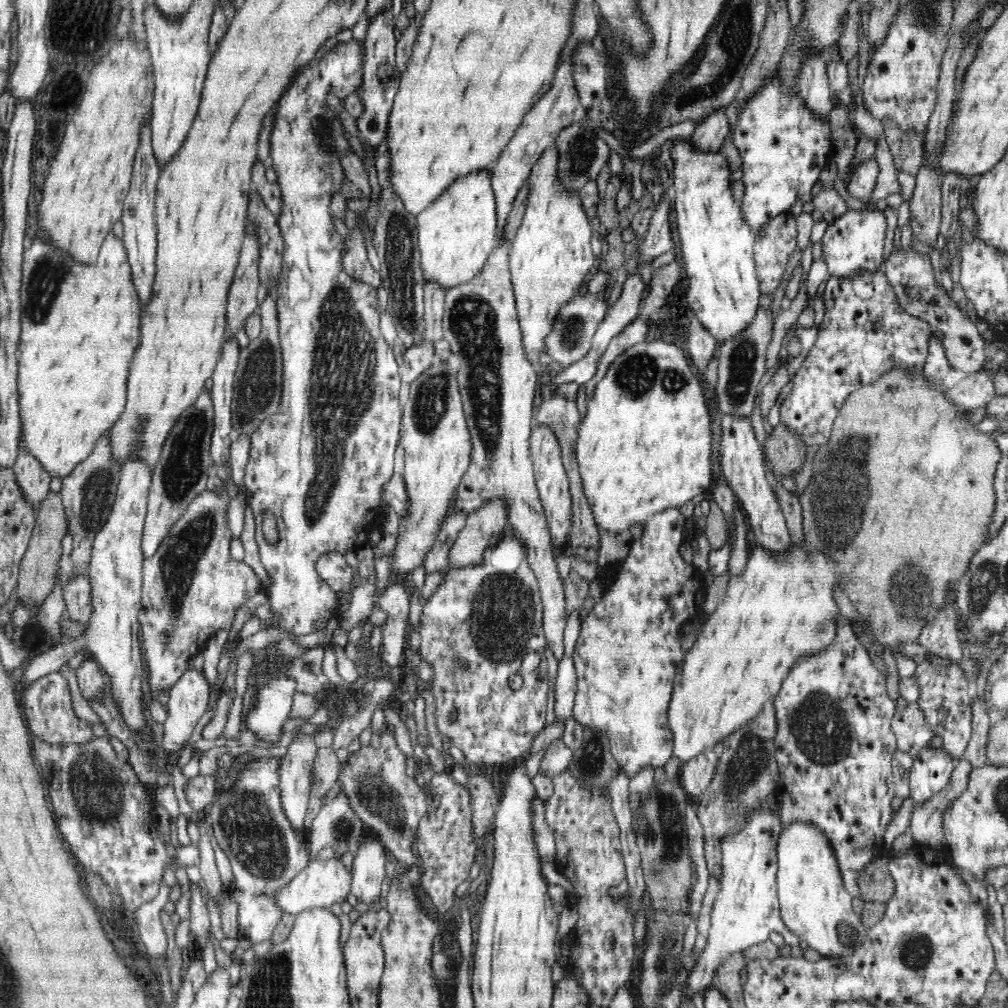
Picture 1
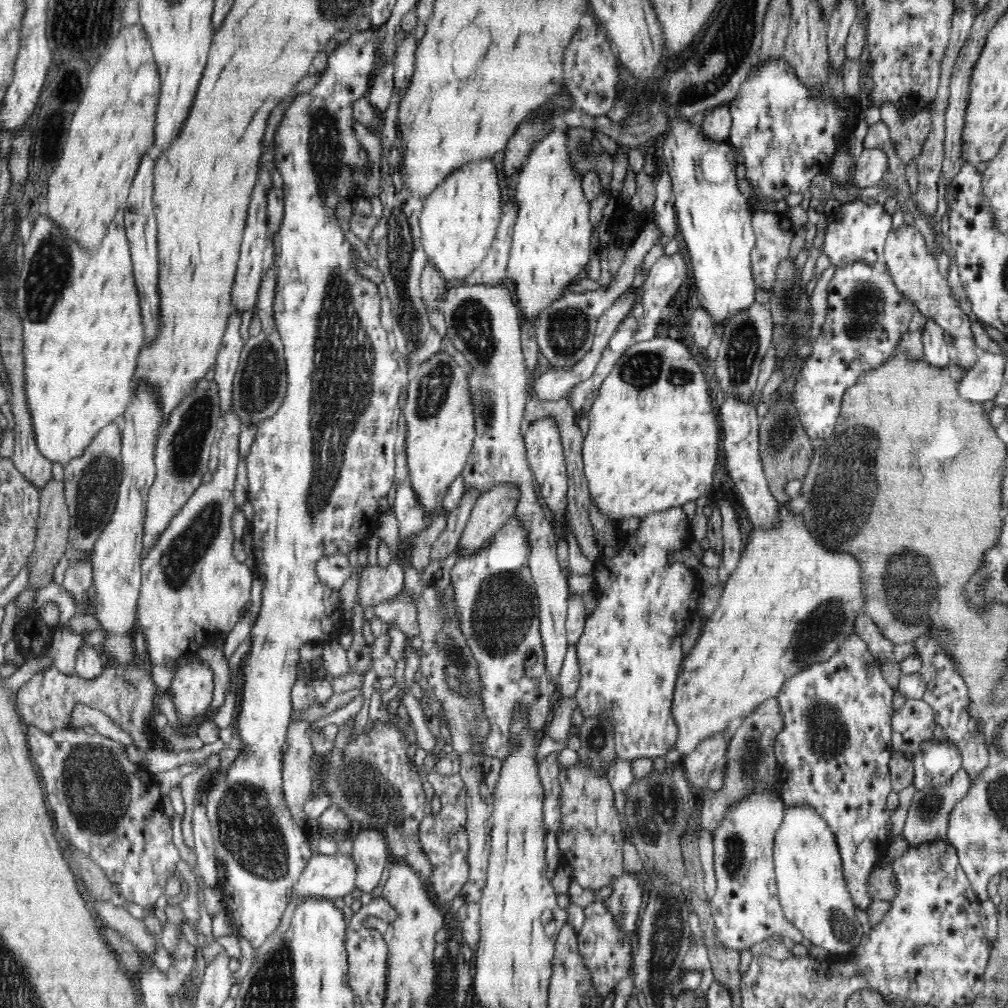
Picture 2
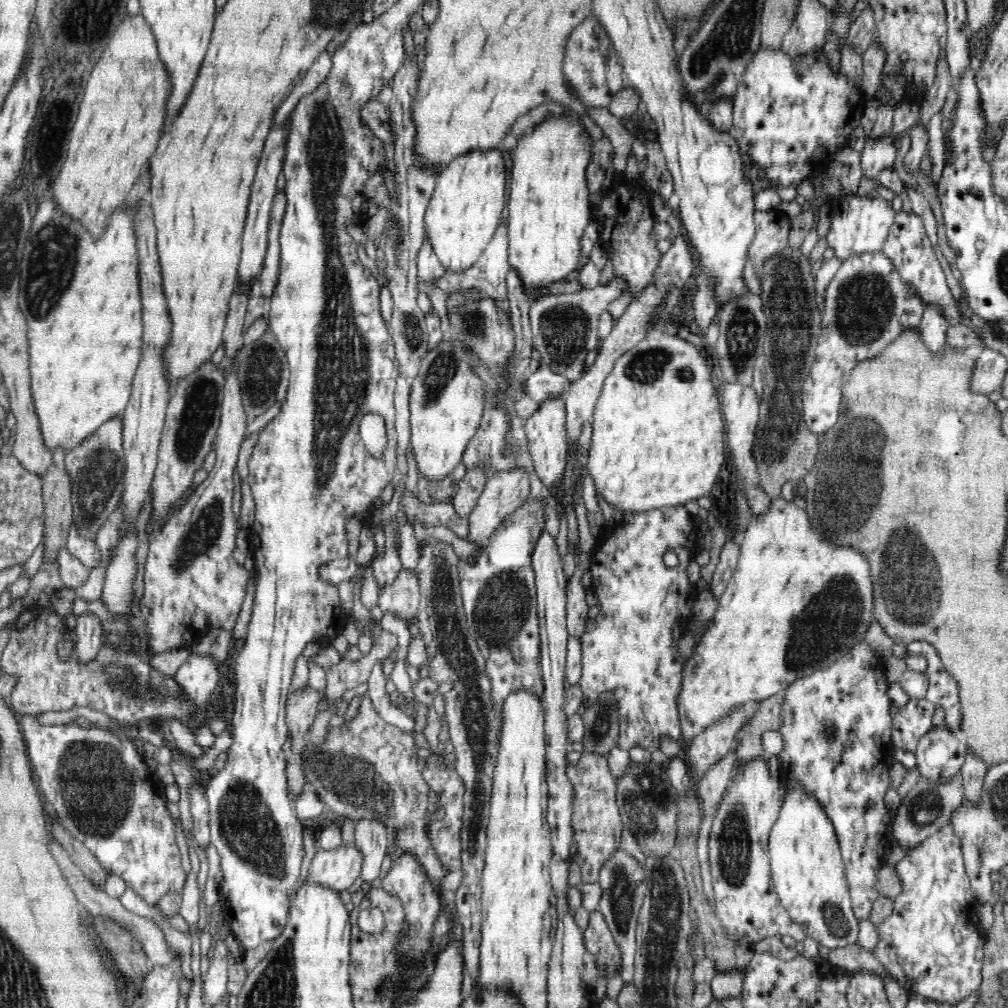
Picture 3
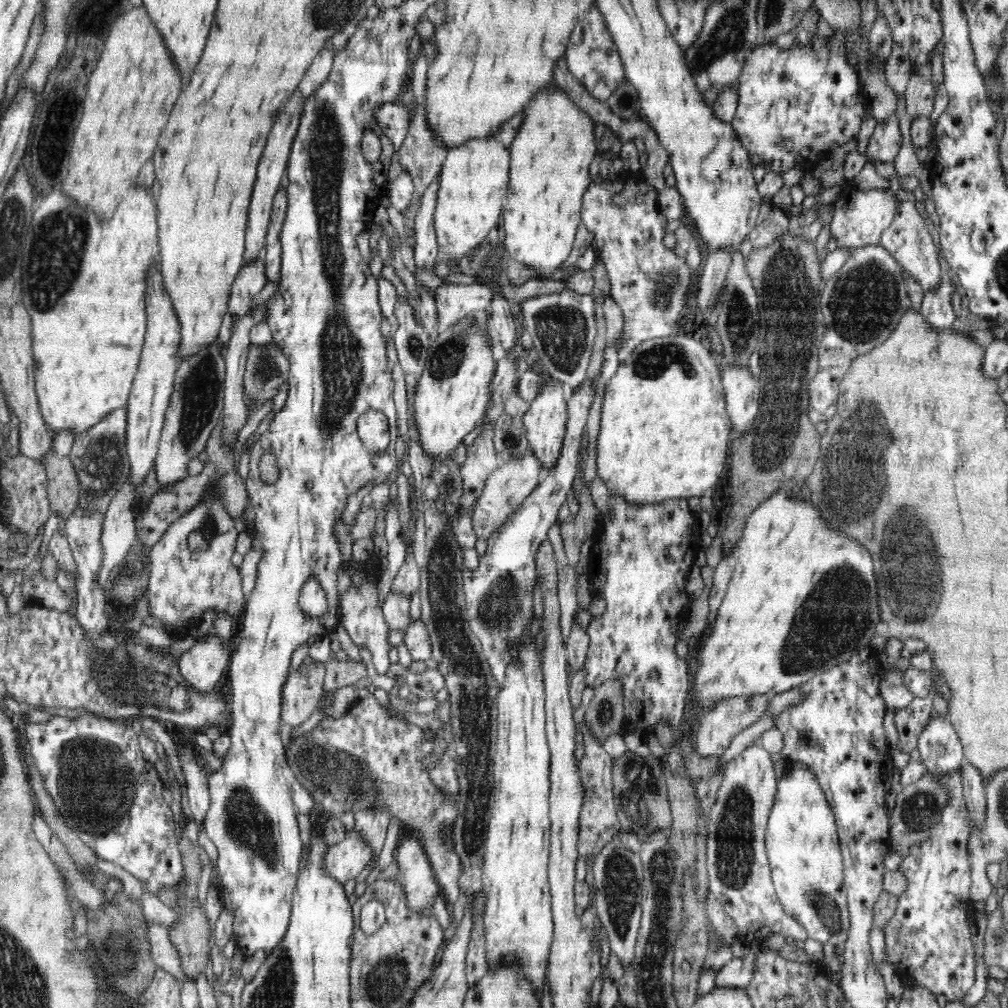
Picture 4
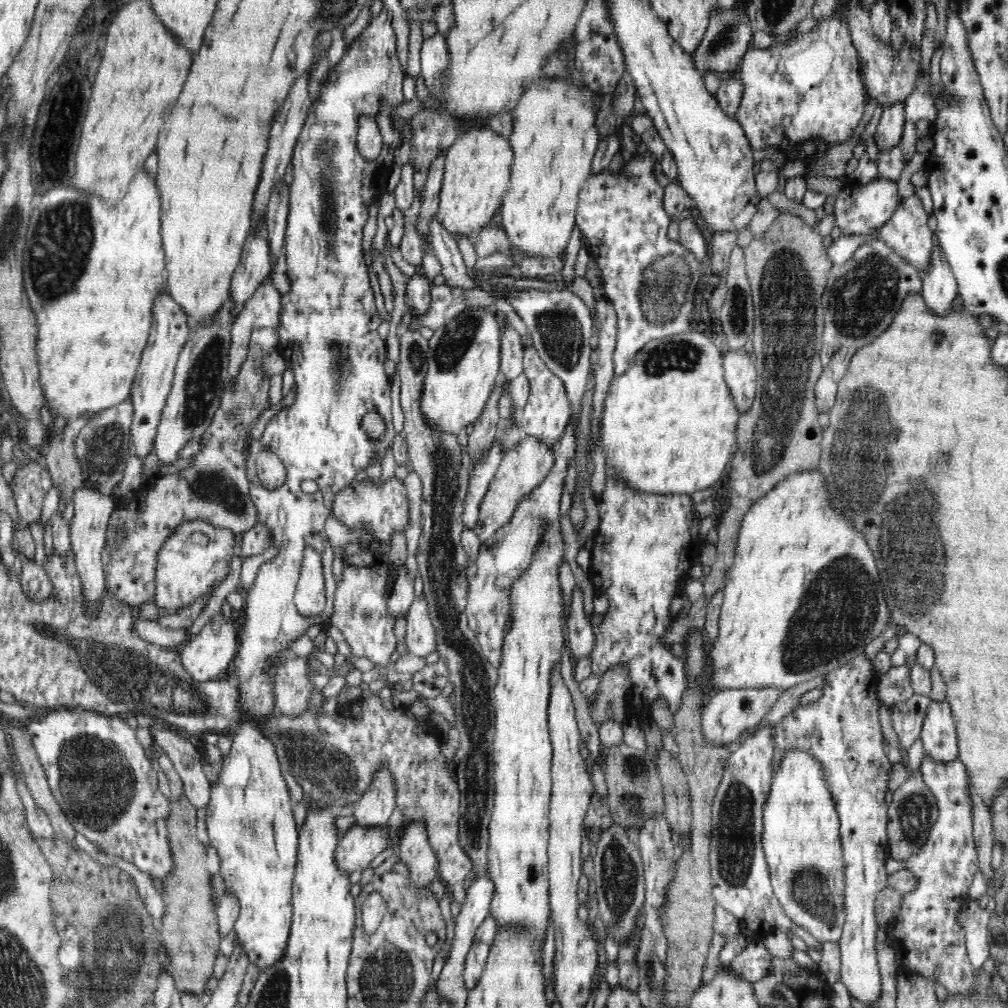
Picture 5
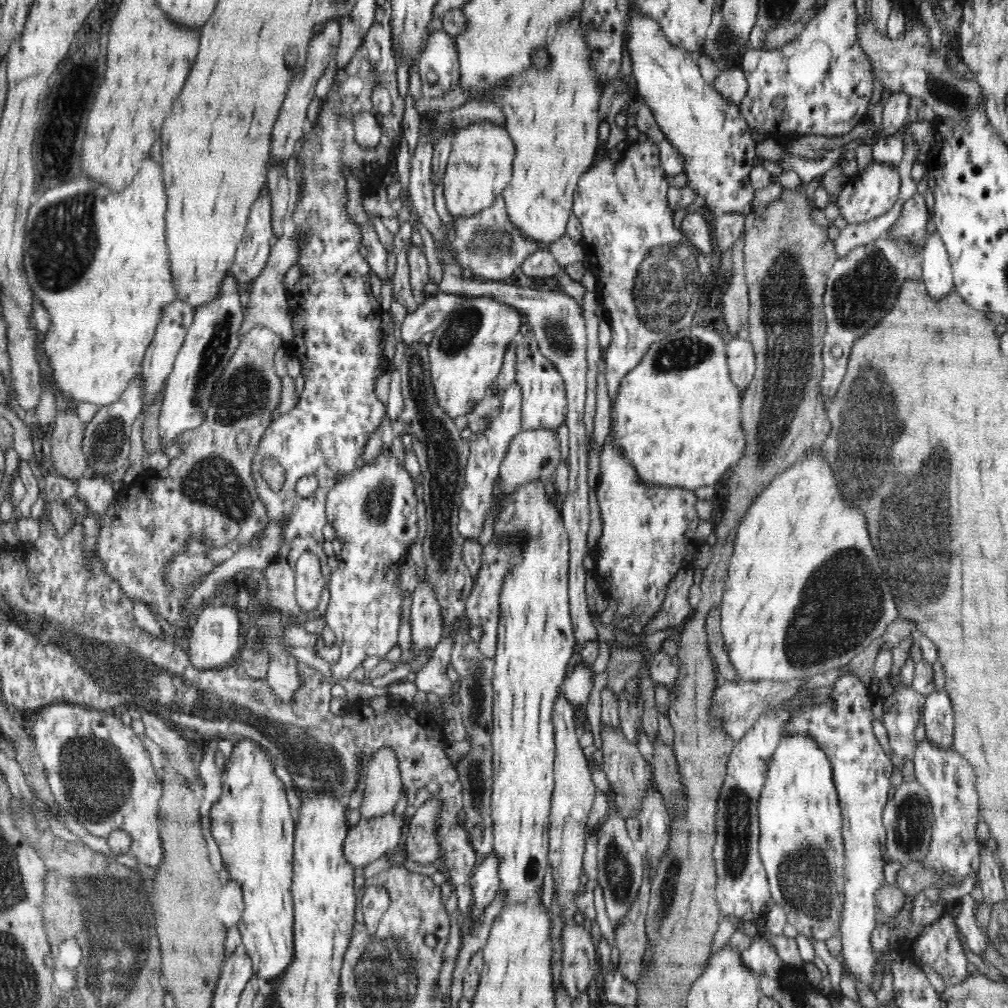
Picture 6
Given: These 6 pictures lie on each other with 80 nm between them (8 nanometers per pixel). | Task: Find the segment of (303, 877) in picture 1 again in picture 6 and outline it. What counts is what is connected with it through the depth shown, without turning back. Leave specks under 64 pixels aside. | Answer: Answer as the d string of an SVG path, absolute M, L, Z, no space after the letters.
M388 812L374 819L360 818L346 833L342 853L353 867L366 867L381 855L395 849L403 837L404 816Z

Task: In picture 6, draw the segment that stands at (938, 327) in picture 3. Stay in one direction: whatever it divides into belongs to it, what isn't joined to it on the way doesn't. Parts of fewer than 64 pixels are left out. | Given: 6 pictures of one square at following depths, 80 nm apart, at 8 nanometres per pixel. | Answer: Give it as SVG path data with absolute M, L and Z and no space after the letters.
M938 231L928 233L923 246L921 275L932 298L945 297L955 289L953 270L944 241Z

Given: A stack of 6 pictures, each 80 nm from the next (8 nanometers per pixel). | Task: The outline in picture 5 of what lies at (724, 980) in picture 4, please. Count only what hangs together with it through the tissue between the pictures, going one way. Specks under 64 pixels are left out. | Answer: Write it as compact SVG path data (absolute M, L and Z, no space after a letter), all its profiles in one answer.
M750 940L749 945L730 964L735 976L752 984L769 976L772 955L762 940Z

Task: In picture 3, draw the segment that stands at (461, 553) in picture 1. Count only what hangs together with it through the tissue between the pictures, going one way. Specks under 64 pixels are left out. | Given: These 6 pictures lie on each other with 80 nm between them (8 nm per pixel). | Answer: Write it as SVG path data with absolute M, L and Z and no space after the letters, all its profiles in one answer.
M516 467L511 471L500 471L492 475L485 485L484 491L469 515L468 541L474 543L486 542L500 525L523 506L530 498L530 472L523 467Z

